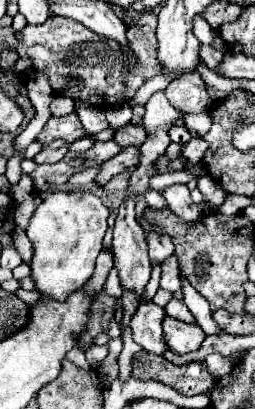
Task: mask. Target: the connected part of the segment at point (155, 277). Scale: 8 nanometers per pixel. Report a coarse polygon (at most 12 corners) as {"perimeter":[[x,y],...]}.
{"perimeter":[[161,265],[152,267],[150,279],[142,295],[151,301],[159,289]]}

